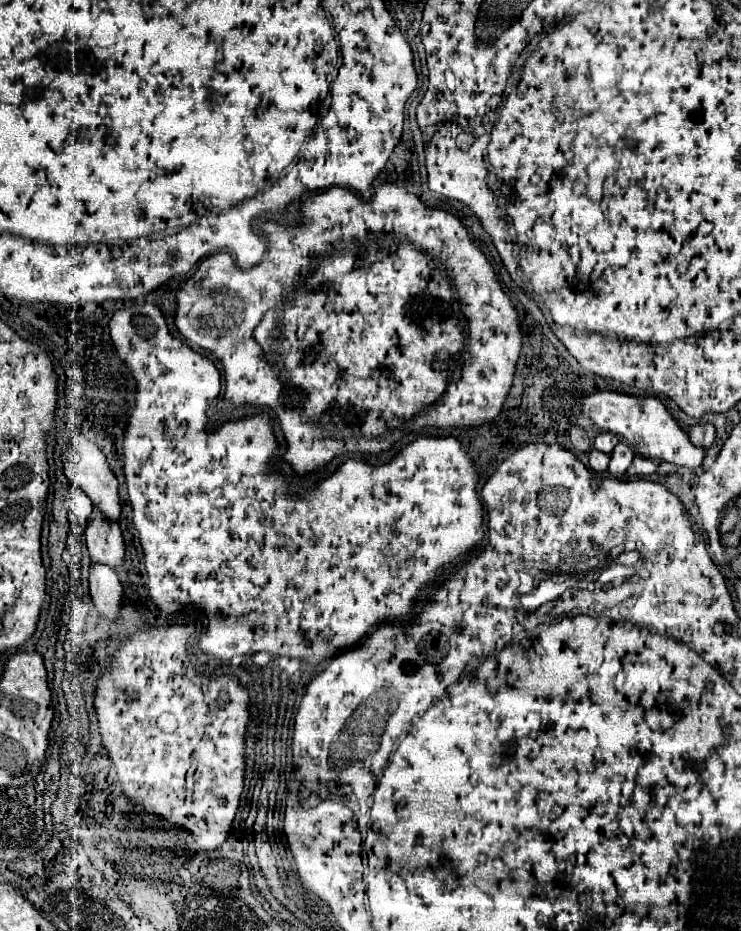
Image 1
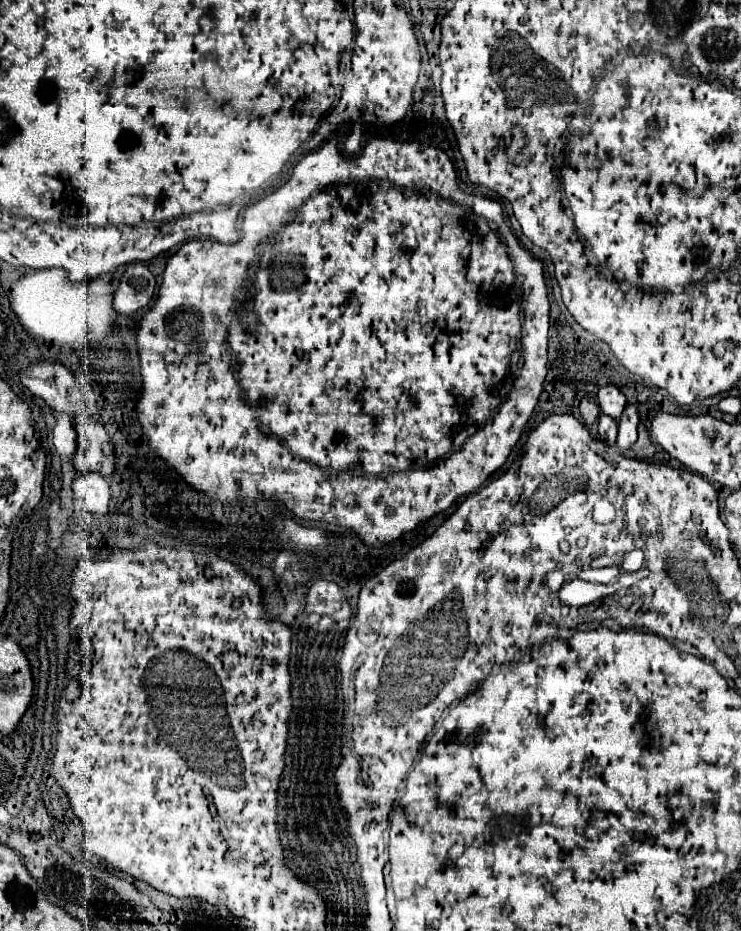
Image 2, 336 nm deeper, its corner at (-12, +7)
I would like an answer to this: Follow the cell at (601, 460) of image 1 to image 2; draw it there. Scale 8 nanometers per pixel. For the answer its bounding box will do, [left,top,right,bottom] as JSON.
[598,415,618,445]

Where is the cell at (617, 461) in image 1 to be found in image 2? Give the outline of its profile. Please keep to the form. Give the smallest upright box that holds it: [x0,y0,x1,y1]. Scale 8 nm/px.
[616,405,638,451]

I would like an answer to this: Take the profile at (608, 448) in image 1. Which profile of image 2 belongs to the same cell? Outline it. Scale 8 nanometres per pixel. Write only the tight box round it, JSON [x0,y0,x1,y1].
[598,385,626,421]

